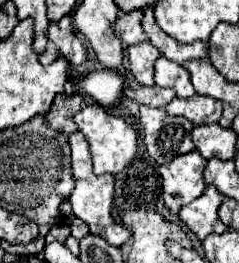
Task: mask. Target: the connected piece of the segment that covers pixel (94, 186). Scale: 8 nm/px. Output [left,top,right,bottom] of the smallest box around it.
[69,131,129,247]

